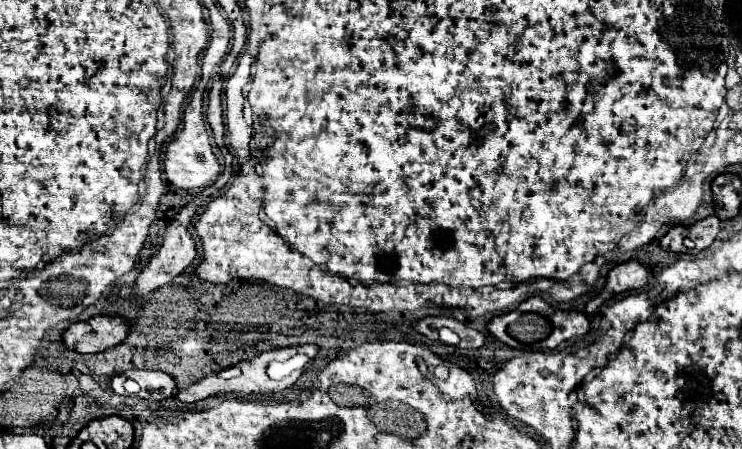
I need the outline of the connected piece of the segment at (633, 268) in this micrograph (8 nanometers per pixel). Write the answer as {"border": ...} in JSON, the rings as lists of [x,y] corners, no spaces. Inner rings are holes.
{"border":[[[639,261],[621,263],[609,271],[603,293],[625,293],[643,289],[647,285],[647,277],[649,271]]]}

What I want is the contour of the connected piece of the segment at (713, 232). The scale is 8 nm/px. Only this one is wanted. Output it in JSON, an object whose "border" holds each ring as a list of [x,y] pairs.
{"border":[[[711,215],[711,217],[705,217],[701,221],[695,221],[693,225],[687,225],[687,227],[677,225],[673,229],[669,229],[669,233],[661,239],[661,247],[667,251],[679,251],[673,247],[675,239],[679,241],[679,239],[687,237],[695,243],[695,247],[691,249],[691,255],[697,255],[699,251],[703,251],[705,247],[709,247],[715,241],[717,233],[719,233],[719,219],[715,215]]]}

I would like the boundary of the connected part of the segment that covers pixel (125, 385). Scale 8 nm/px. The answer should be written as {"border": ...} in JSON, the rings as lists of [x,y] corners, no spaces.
{"border":[[[131,369],[119,375],[113,375],[111,389],[119,395],[131,395],[151,401],[161,401],[175,397],[177,383],[171,375],[163,371],[139,371]]]}

